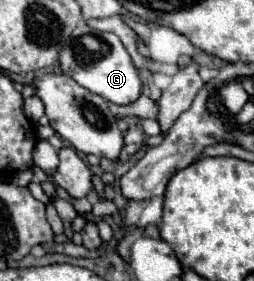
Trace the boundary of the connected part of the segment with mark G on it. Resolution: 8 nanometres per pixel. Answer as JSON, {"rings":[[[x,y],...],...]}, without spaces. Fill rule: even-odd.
{"rings":[[[92,31],[90,35],[96,35],[100,41],[106,43],[108,47],[108,53],[96,61],[96,63],[90,63],[90,65],[80,65],[76,61],[76,55],[72,51],[72,47],[64,47],[64,51],[60,53],[60,63],[62,63],[62,73],[72,77],[76,83],[80,83],[82,87],[86,87],[88,91],[104,97],[106,101],[110,103],[116,103],[116,105],[130,105],[134,101],[138,101],[138,97],[142,95],[142,79],[138,75],[138,69],[132,65],[132,59],[128,55],[128,51],[124,49],[122,41],[114,35],[114,33],[100,33],[100,31]]]}

